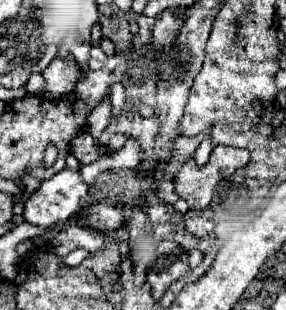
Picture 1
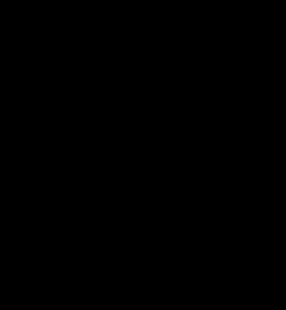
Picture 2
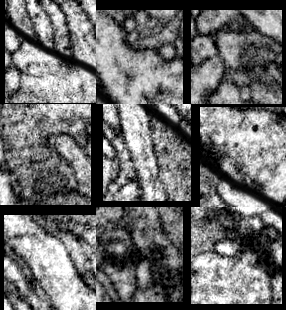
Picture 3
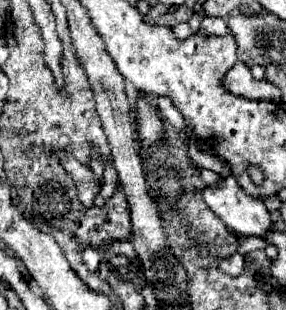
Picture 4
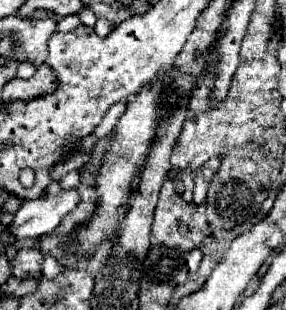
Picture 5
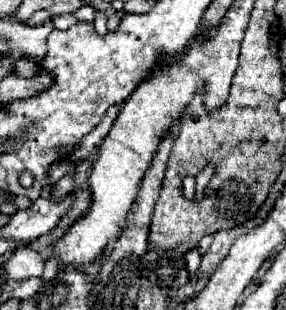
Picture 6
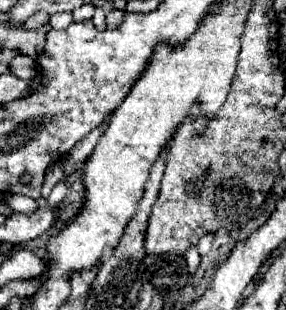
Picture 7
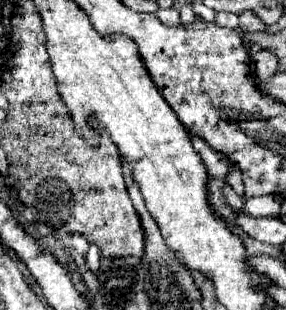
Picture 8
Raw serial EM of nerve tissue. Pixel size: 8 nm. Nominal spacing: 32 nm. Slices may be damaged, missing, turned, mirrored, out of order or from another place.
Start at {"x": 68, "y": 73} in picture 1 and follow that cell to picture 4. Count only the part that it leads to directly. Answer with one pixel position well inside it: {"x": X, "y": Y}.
{"x": 238, "y": 81}

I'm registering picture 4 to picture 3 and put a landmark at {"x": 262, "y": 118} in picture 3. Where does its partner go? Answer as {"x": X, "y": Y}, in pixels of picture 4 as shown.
{"x": 258, "y": 107}

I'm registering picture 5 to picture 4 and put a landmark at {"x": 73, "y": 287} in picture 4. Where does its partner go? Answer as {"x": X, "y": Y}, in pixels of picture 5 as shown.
{"x": 212, "y": 287}

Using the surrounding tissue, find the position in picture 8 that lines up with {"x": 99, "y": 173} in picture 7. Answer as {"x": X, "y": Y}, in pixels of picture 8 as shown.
{"x": 186, "y": 173}

